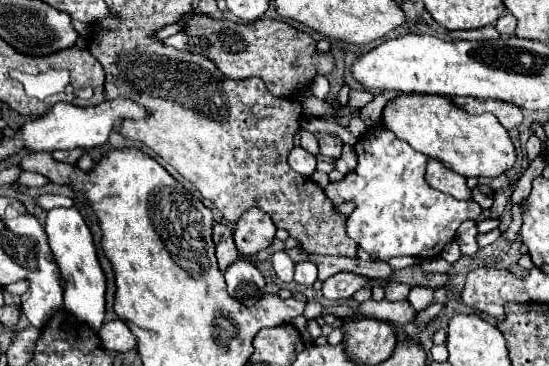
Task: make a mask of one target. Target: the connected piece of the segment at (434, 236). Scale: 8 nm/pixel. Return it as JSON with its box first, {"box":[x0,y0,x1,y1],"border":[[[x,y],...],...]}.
{"box":[325,124,481,260],"border":[[[377,124],[375,128],[369,128],[367,134],[357,140],[355,154],[357,154],[355,170],[345,174],[343,180],[339,182],[329,182],[325,190],[329,200],[335,206],[341,202],[355,204],[355,210],[347,216],[347,222],[345,222],[347,234],[369,256],[377,256],[381,260],[387,260],[393,256],[437,258],[443,252],[445,244],[453,242],[459,224],[465,220],[475,220],[481,214],[481,206],[475,200],[455,200],[431,188],[425,180],[425,168],[429,158],[421,152],[415,152],[409,144],[401,142],[385,124]]]}

